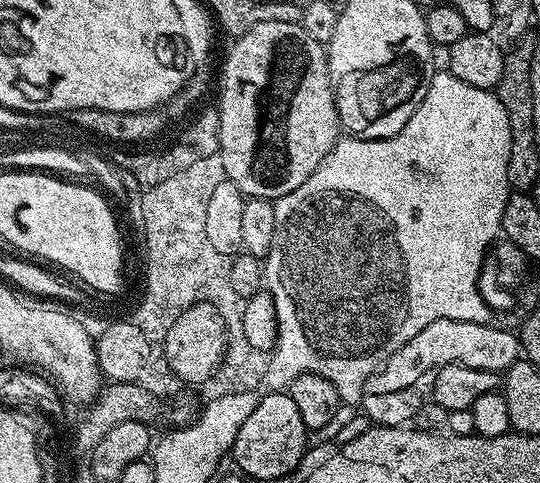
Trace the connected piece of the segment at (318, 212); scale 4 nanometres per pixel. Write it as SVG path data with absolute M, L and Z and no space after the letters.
M437 70L432 73L432 81L426 90L426 98L422 98L418 110L414 110L410 122L406 122L406 126L402 126L402 130L398 134L394 134L385 140L361 140L359 138L341 138L337 140L331 154L322 161L318 166L318 170L314 170L314 174L310 174L310 178L306 178L306 182L302 182L302 186L298 186L298 190L290 190L290 194L286 194L281 200L275 201L274 242L270 246L268 255L263 257L262 260L266 291L274 298L274 310L278 310L278 342L270 356L271 375L273 377L275 375L280 376L281 385L287 386L292 383L294 378L298 378L302 374L318 374L322 378L334 382L334 390L338 390L343 403L359 405L364 384L374 375L376 369L384 361L390 359L398 350L402 350L402 346L406 346L406 342L410 342L410 338L414 338L414 334L418 334L418 330L426 330L426 326L430 326L430 322L438 322L439 320L473 320L479 324L489 323L490 309L486 302L483 301L482 294L479 293L479 274L483 268L484 257L488 255L489 249L497 243L498 237L501 235L502 214L506 210L506 202L510 195L510 185L508 182L509 162L510 118L506 118L506 106L502 106L502 102L496 96L495 91L479 88L478 86L470 86L470 82L462 82L462 78L458 78L447 70Z

